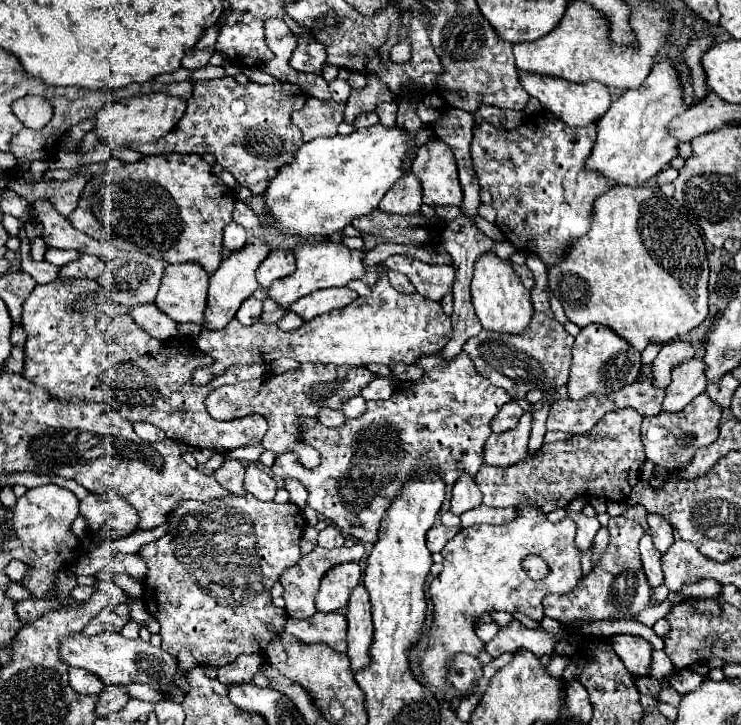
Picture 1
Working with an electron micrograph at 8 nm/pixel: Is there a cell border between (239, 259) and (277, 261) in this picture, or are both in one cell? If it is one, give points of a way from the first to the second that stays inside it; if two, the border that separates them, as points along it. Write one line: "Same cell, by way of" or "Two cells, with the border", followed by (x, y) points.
Two cells, with the border (259, 286), (256, 278), (258, 268), (260, 267), (260, 264), (262, 264), (262, 262), (270, 255), (271, 251)

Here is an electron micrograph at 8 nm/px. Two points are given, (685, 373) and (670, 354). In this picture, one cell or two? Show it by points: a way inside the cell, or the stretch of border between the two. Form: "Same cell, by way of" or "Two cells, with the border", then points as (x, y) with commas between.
Two cells, with the border (666, 389), (668, 387), (668, 384), (670, 384), (671, 382), (672, 370), (675, 369), (677, 365), (690, 361), (692, 358), (695, 357)

